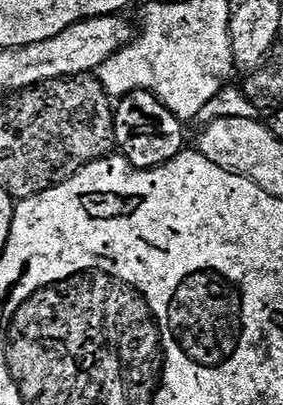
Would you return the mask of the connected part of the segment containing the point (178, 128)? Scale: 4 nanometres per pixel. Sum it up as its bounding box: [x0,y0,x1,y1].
[113,90,184,170]

